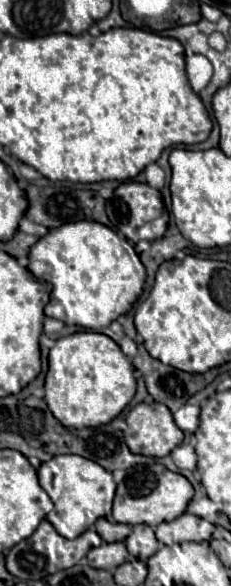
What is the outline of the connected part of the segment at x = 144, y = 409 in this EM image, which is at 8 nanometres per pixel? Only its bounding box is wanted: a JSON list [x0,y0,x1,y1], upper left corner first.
[125,403,183,457]

